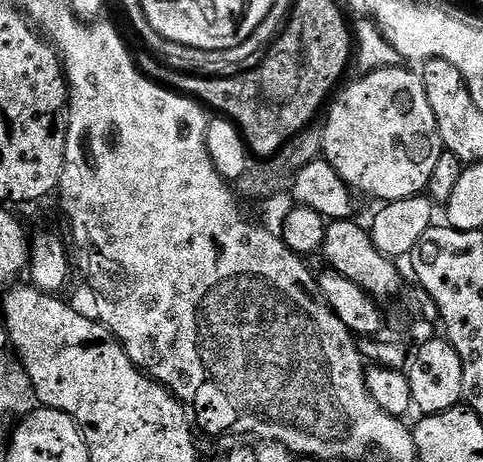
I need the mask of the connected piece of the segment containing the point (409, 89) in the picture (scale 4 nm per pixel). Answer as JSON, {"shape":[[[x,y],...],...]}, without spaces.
{"shape":[[[400,65],[360,74],[356,83],[349,84],[336,99],[334,96],[330,100],[326,112],[327,124],[321,127],[322,158],[326,159],[352,192],[360,196],[372,195],[383,203],[424,194],[429,185],[429,177],[433,177],[433,169],[437,166],[437,157],[441,157],[445,150],[437,129],[437,117],[433,117],[429,97],[425,97],[422,78],[405,68]]]}

